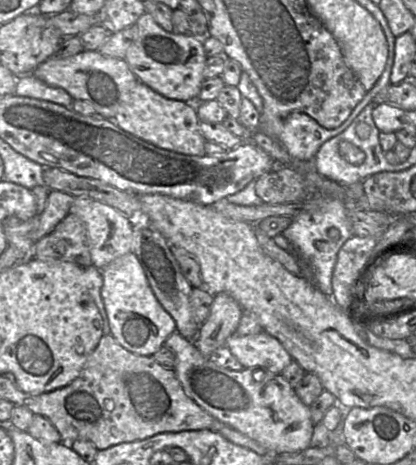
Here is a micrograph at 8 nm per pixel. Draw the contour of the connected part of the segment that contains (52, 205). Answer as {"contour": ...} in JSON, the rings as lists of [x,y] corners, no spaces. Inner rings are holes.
{"contour":[[[49,191],[46,207],[39,217],[38,226],[31,233],[32,241],[37,242],[54,230],[70,212],[74,198],[66,192]]]}

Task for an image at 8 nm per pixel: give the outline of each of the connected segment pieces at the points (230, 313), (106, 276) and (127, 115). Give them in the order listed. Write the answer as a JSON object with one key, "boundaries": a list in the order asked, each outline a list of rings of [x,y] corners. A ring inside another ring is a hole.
{"boundaries":[[[[218,293],[213,296],[209,315],[193,339],[202,355],[208,358],[217,348],[226,346],[227,339],[239,325],[242,311],[240,304],[230,295]]],[[[133,252],[127,253],[113,260],[101,272],[101,296],[111,335],[128,351],[137,355],[152,356],[176,331],[176,324],[154,295],[138,258]]],[[[142,82],[125,95],[112,120],[122,130],[156,147],[190,156],[206,155],[206,139],[199,128],[196,105],[167,99]]]]}

